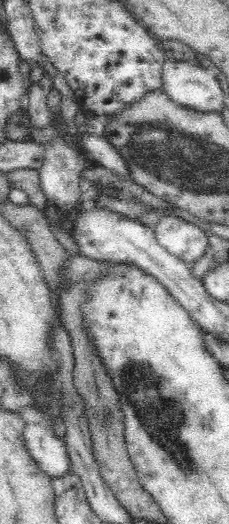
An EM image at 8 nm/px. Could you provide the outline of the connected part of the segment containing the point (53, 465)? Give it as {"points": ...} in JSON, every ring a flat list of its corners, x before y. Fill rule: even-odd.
{"points":[[25,423,23,441,38,467,52,478,69,472,68,452,63,440,57,438,54,430,35,423]]}

